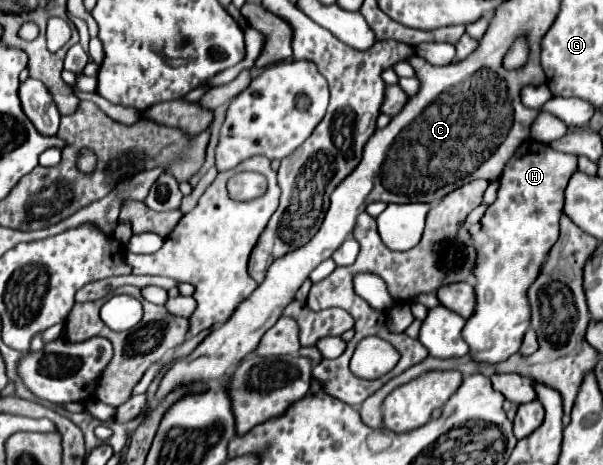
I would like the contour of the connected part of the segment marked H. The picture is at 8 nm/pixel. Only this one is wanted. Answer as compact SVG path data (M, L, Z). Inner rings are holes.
M526 140L506 164L506 170L500 176L500 190L498 198L486 210L482 222L482 232L488 236L488 242L478 248L482 260L478 260L474 268L476 282L476 312L466 320L462 336L470 346L470 358L476 364L496 364L506 360L508 356L516 354L526 328L530 326L530 306L526 298L528 286L538 276L540 266L546 260L550 244L558 238L558 218L564 206L564 190L568 186L570 176L576 170L576 156L556 152L550 146L534 140Z

